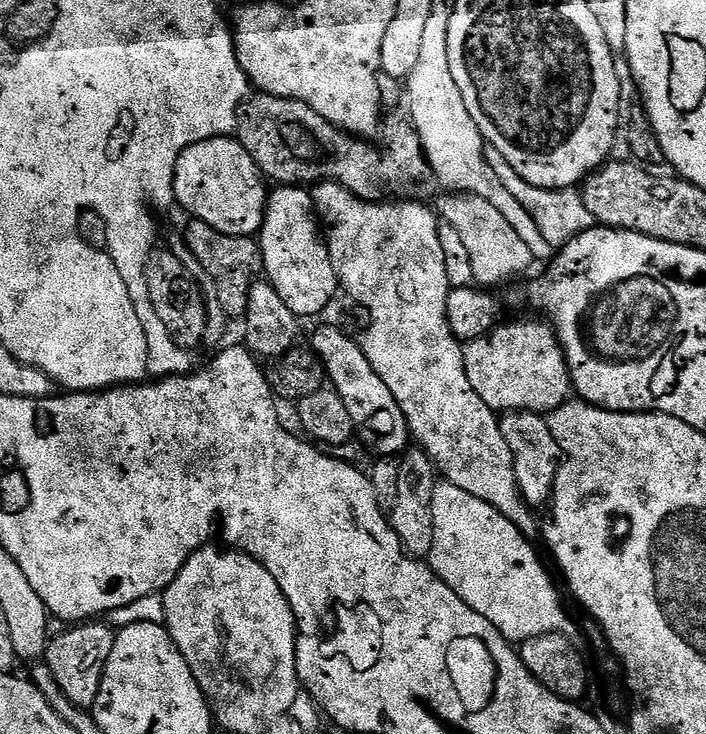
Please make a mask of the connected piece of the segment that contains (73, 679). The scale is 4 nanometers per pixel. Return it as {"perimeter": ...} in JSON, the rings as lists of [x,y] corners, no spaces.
{"perimeter":[[[80,622],[69,628],[72,628],[69,632],[62,633],[57,640],[55,637],[49,643],[46,660],[52,663],[50,670],[65,696],[76,707],[88,710],[105,691],[108,663],[114,654],[118,632],[107,622]]]}

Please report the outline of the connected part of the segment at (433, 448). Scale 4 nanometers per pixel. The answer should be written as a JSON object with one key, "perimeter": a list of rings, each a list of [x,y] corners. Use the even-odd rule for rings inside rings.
{"perimeter":[[[324,182],[317,185],[314,190],[314,203],[319,219],[322,221],[323,227],[327,229],[326,243],[328,251],[332,253],[332,261],[336,264],[338,280],[341,285],[348,287],[347,295],[351,297],[357,304],[362,307],[369,308],[372,311],[372,329],[368,332],[368,337],[362,340],[362,347],[368,360],[374,367],[376,373],[382,377],[390,386],[392,393],[398,398],[398,402],[402,406],[402,410],[408,419],[408,426],[412,430],[413,437],[418,441],[419,447],[427,452],[429,458],[436,465],[439,475],[449,484],[454,484],[466,490],[476,498],[480,498],[486,503],[490,503],[492,507],[496,507],[498,511],[503,513],[506,518],[517,525],[525,534],[532,534],[536,528],[536,516],[528,509],[528,504],[524,501],[525,493],[522,491],[522,481],[516,473],[516,456],[510,448],[510,442],[506,438],[502,427],[501,417],[490,406],[486,406],[486,402],[482,402],[482,398],[478,394],[478,390],[474,390],[474,386],[468,377],[468,367],[464,361],[466,351],[465,345],[459,336],[452,332],[452,322],[450,319],[449,301],[452,298],[453,282],[448,272],[448,254],[446,251],[446,240],[440,237],[440,224],[437,213],[431,212],[429,205],[424,202],[414,200],[404,200],[403,202],[373,202],[370,200],[361,200],[359,196],[350,188],[344,188],[343,185],[335,182]]]}

